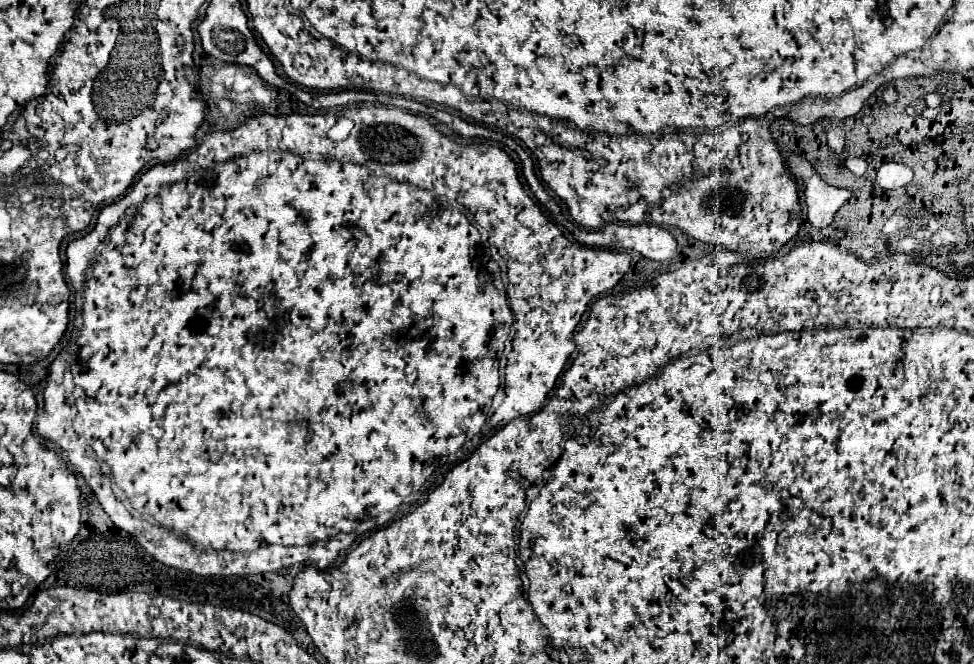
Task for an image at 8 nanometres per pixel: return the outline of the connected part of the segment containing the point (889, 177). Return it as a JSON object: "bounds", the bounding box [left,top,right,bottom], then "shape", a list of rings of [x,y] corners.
{"bounds":[877,162,913,188],"shape":[[[885,162],[879,170],[877,170],[877,184],[881,188],[901,188],[905,184],[909,184],[913,180],[913,170],[905,164],[897,164],[897,162]]]}

